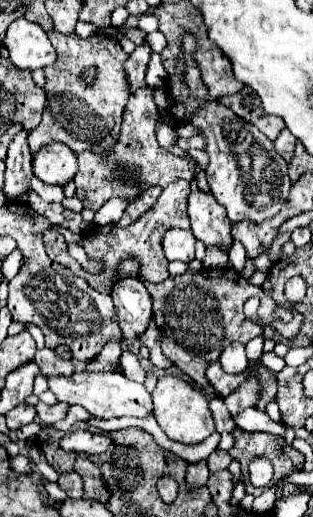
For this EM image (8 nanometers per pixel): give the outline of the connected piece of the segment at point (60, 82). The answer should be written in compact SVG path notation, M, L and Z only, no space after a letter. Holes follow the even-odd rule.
M52 30L48 32L48 38L56 48L58 58L52 66L44 68L46 106L44 106L42 122L28 136L30 150L36 154L42 146L48 146L52 142L62 142L68 148L72 148L76 154L84 150L92 150L98 154L108 152L116 144L122 124L122 110L128 102L124 68L122 68L122 62L128 58L128 54L122 50L122 46L116 40L102 34L80 38L76 34L68 36ZM88 68L98 68L98 80L90 86L86 86L82 80L82 74Z

